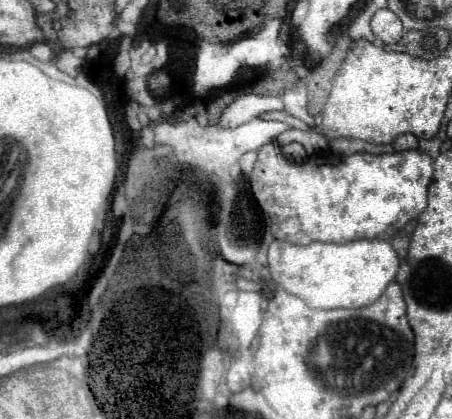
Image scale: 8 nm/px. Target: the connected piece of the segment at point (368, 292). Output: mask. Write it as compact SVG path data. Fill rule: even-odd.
M274 240L268 250L272 280L286 292L302 298L312 308L362 308L374 304L396 278L400 258L386 240L352 240L344 244L312 242L296 246Z

